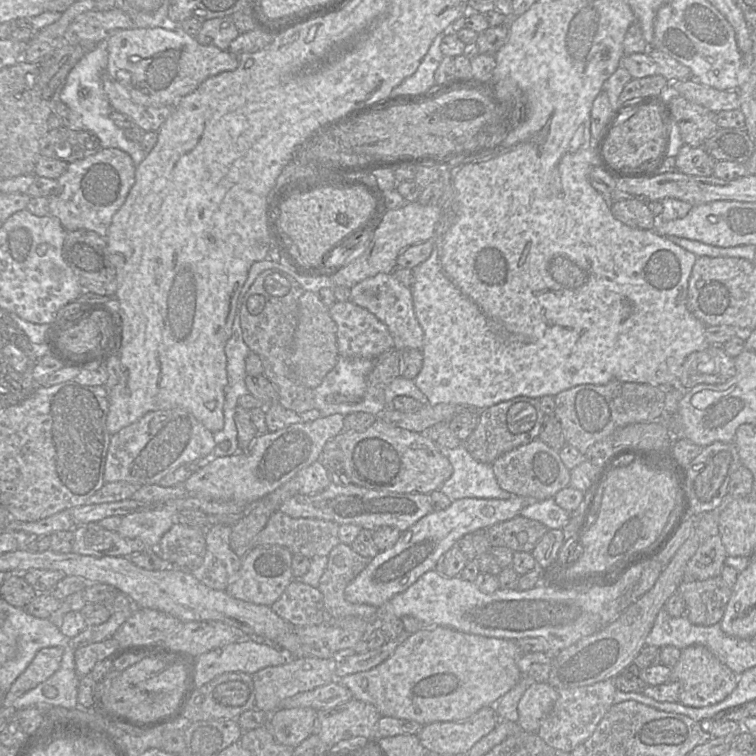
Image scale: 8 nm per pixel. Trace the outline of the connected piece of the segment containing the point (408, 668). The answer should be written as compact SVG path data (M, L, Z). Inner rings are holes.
M444 626L423 627L378 666L335 680L347 687L354 699L374 705L381 716L413 720L421 725L458 721L483 707L495 706L520 681L523 675L517 664L522 655L516 640L469 634Z

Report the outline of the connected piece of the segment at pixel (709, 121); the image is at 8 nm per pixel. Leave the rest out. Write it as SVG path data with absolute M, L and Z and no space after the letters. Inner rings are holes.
M676 96L668 104L670 123L675 121L680 129L684 144L700 147L717 130L716 113L692 103L682 96Z

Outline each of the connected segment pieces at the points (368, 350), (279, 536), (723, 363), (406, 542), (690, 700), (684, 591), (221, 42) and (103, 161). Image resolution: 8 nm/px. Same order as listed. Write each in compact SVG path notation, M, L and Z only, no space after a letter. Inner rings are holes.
M336 300L329 312L337 325L339 357L376 359L394 349L388 327L368 310L350 300Z
M280 510L274 512L265 527L255 538L255 546L279 545L289 549L293 555L301 554L310 559L314 556L328 556L330 551L340 543L340 525L333 521L315 518L293 518Z
M710 345L686 357L677 384L683 390L698 384L722 384L735 373L734 358L725 353L722 345Z
M524 496L509 499L463 498L453 501L444 510L432 511L402 532L394 546L380 551L371 559L345 588L345 599L353 604L380 607L396 594L409 588L424 573L434 569L438 559L464 535L510 520L520 515L523 508L537 501L539 500L536 498Z
M699 645L681 650L677 664L671 668L668 681L681 684L679 701L685 706L702 708L724 700L736 688L739 676L717 659L707 648Z
M720 576L682 582L677 591L685 600L685 615L689 621L701 626L711 626L721 621L732 593Z
M232 16L206 20L195 37L201 45L214 45L221 50L228 50L230 43L239 35Z
M102 148L93 155L69 163L66 171L57 179L58 187L49 196L50 215L57 217L66 231L90 230L106 238L112 217L135 183L136 168L132 157L118 148Z

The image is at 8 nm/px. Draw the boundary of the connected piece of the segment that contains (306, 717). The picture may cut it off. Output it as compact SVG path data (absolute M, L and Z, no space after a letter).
M313 708L277 709L265 727L283 745L297 747L315 731L317 711Z

